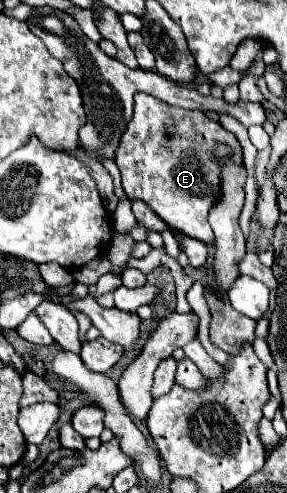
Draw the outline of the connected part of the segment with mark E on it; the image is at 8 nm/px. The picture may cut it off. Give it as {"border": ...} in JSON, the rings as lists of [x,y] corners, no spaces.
{"border":[[[135,94],[133,118],[127,124],[125,134],[121,136],[119,150],[117,150],[119,156],[115,154],[115,164],[119,166],[121,182],[123,182],[123,190],[127,198],[147,202],[159,218],[163,218],[171,228],[187,234],[189,238],[195,238],[201,242],[213,242],[213,232],[207,222],[207,214],[221,194],[221,186],[219,186],[221,166],[213,160],[215,144],[231,146],[235,150],[235,160],[241,158],[243,150],[237,138],[231,132],[227,132],[219,122],[211,122],[203,112],[167,106],[149,94]]]}

